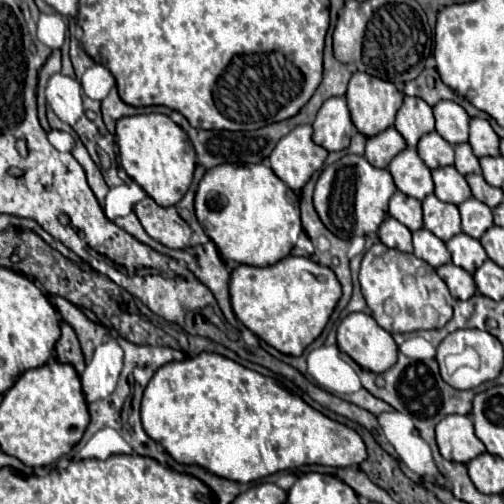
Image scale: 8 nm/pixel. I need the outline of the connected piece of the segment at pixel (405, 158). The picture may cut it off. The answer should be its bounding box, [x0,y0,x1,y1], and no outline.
[387,148,433,200]

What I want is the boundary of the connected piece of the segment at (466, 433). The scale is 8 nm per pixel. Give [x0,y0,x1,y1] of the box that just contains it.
[437,414,485,464]

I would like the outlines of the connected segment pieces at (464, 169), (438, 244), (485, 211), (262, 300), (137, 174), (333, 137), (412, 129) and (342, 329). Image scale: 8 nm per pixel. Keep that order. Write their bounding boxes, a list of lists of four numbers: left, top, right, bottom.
[[453,144,481,176],[413,228,451,268],[459,198,493,238],[229,256,341,356],[115,116,195,206],[313,98,351,152],[395,96,435,146],[337,314,399,374]]

